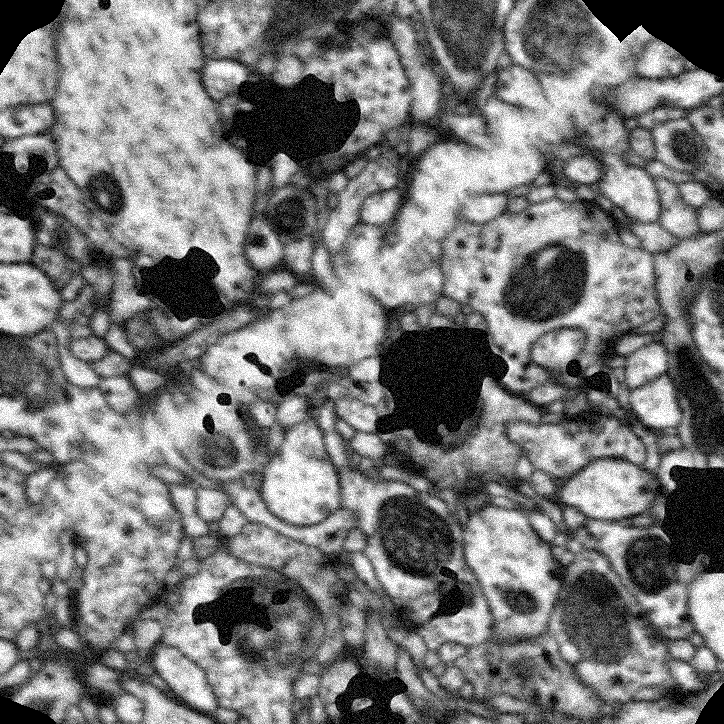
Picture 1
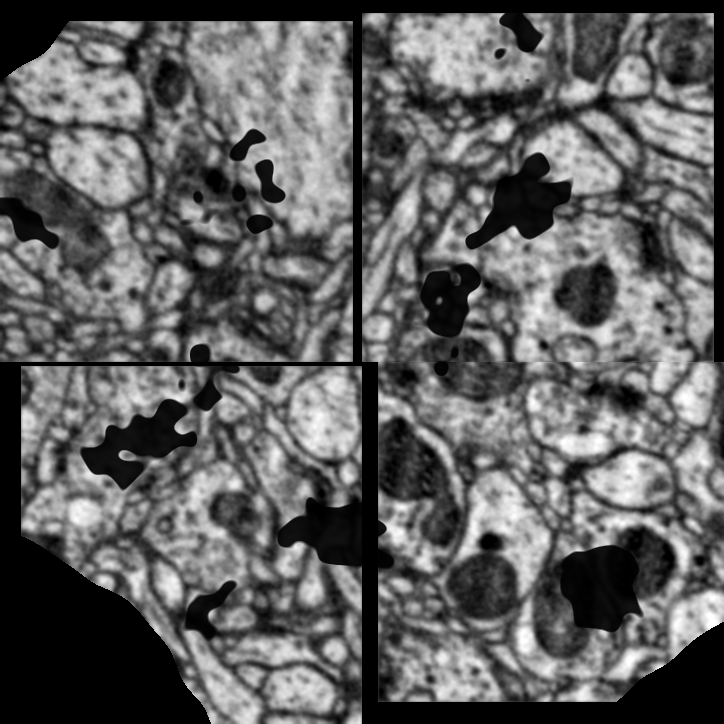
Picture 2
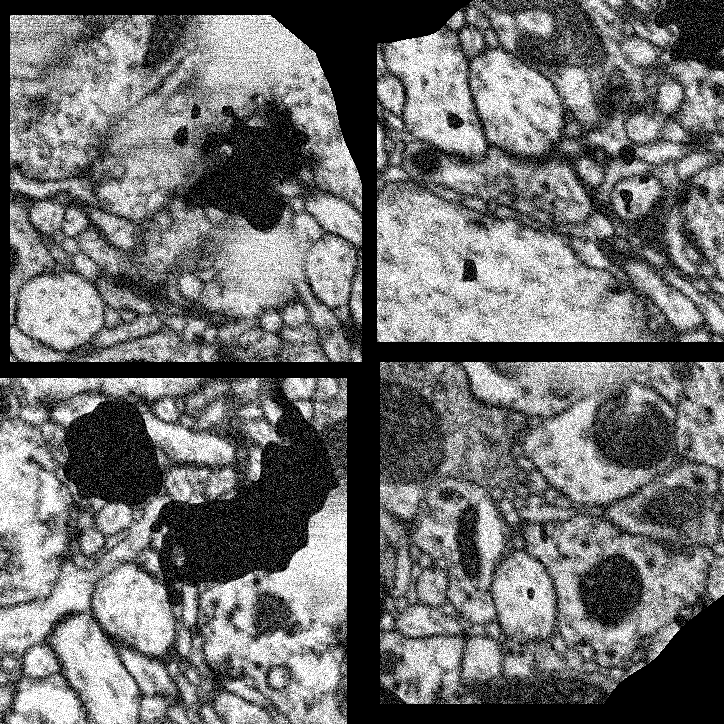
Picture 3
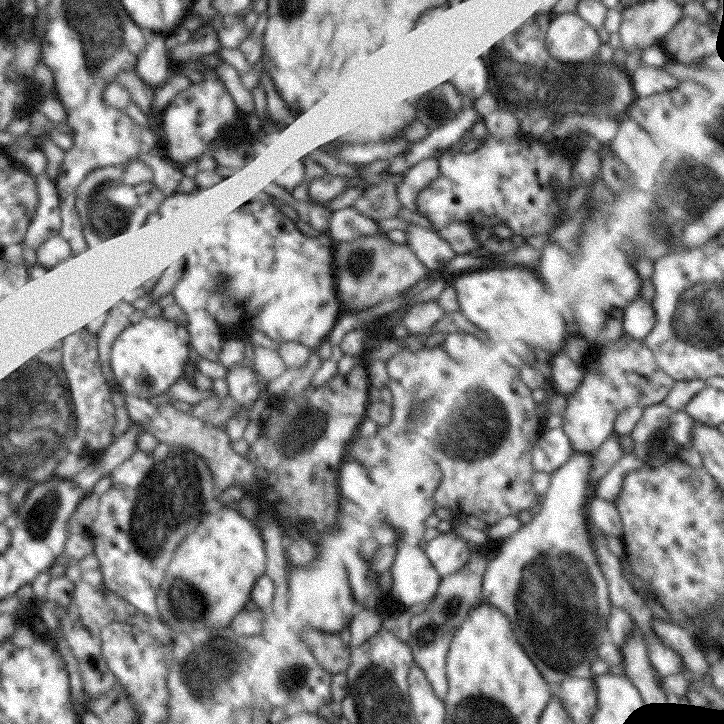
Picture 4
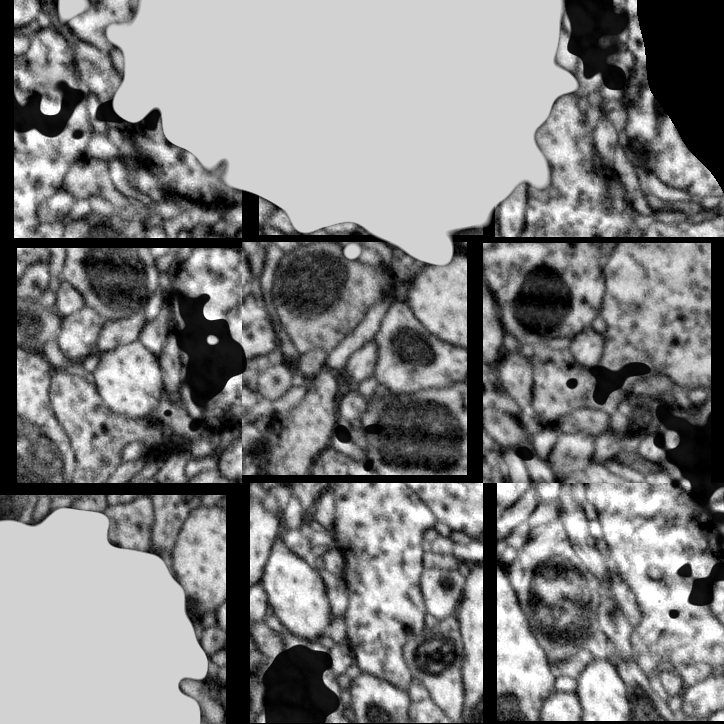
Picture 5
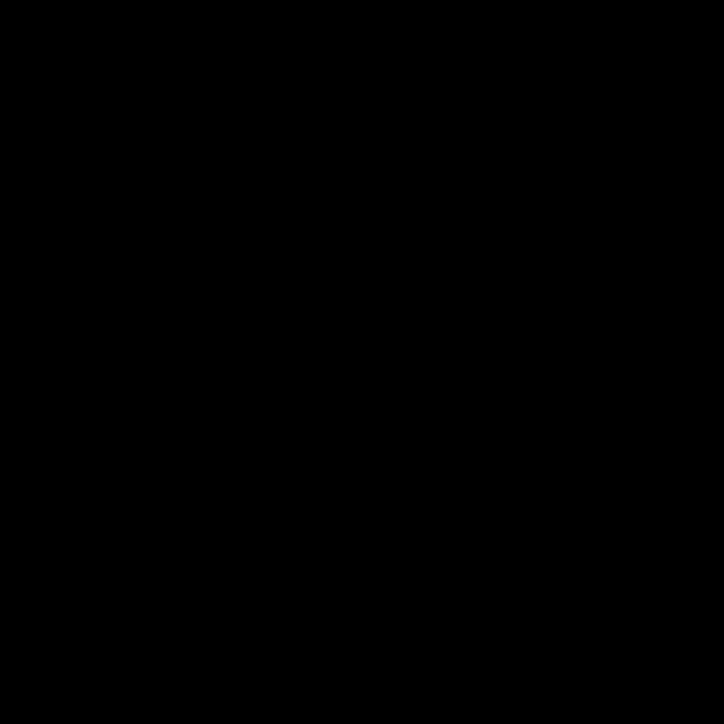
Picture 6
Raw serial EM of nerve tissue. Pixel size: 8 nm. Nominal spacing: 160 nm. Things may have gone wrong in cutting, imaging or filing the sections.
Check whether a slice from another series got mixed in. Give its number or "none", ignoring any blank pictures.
none

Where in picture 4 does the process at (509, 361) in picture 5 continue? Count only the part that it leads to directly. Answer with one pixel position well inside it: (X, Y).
(567, 375)

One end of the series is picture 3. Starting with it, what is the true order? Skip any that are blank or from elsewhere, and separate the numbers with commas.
3, 2, 1, 4, 5

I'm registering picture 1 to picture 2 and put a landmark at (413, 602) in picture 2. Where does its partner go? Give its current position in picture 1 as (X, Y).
(457, 663)

